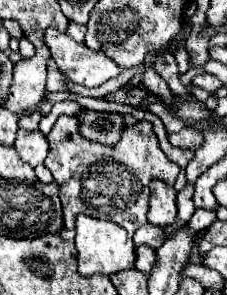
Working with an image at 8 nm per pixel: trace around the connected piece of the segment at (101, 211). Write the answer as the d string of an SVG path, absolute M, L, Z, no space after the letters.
M60 116L46 138L50 152L44 164L60 186L66 228L74 228L78 214L86 214L116 222L132 236L136 228L146 224L150 182L162 180L164 184L174 184L180 172L180 166L160 150L152 122L138 122L136 128L124 128L122 138L114 146L106 146L80 136L76 116Z

